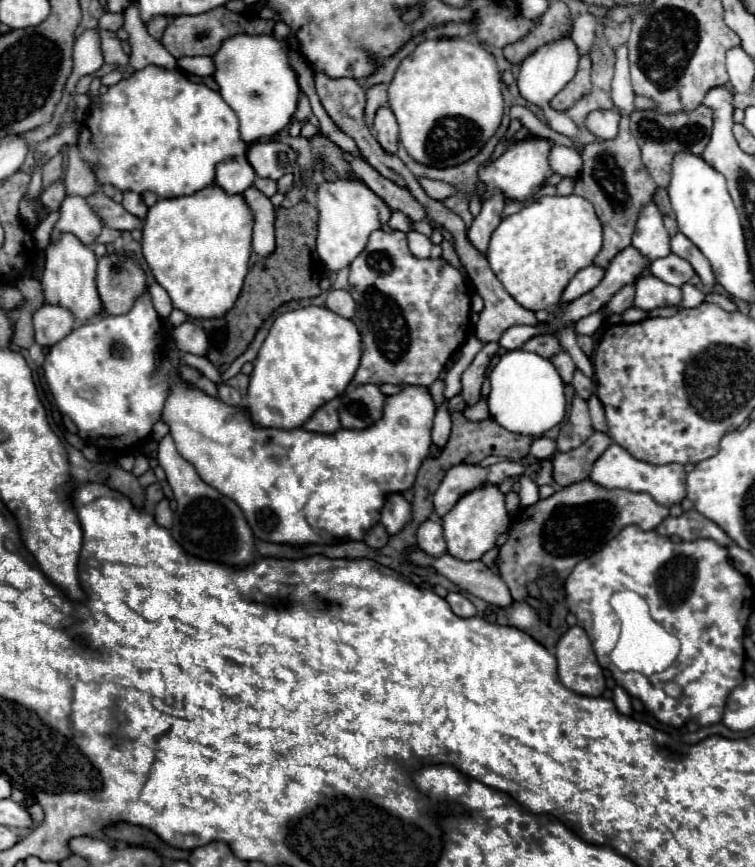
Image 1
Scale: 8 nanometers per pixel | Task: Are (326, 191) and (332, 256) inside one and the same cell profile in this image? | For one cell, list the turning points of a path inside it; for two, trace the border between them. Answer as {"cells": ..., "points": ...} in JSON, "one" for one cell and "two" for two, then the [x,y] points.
{"cells":"one","points":[[328,204],[336,255]]}

